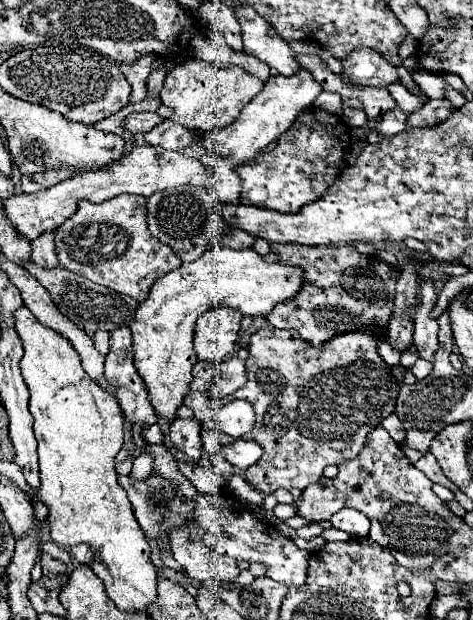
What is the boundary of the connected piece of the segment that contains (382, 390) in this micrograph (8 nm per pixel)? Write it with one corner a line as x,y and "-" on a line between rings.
268,324
250,336
250,356
246,360
248,382
234,394
210,402
210,408
220,408
234,398
240,398
248,400
256,410
256,426
252,432
244,434
244,440
258,442
264,448
264,456
260,458
260,464
254,464
246,472
250,486
262,494
274,492
278,488
304,490
308,484
322,478
322,470
328,464
340,464
358,456
368,432
380,426
382,420
394,412
400,390
390,366
378,354
378,346
386,340
386,332
376,326
336,334
320,346
312,346
310,342
302,340
302,336
294,330
268,328

